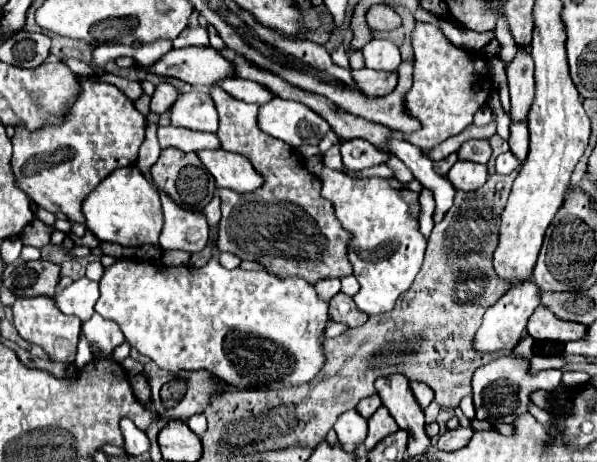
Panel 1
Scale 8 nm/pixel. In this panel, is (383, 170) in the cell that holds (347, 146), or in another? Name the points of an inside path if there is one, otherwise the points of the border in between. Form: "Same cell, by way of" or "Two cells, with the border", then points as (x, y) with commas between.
Two cells, with the border (344, 166), (351, 171), (362, 171), (364, 169), (375, 167), (385, 163)

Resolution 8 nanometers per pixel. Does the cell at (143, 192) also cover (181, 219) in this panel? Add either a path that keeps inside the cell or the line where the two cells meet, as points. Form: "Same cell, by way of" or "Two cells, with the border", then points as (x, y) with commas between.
Two cells, with the border (158, 245), (161, 230), (164, 224), (164, 216), (159, 192)

